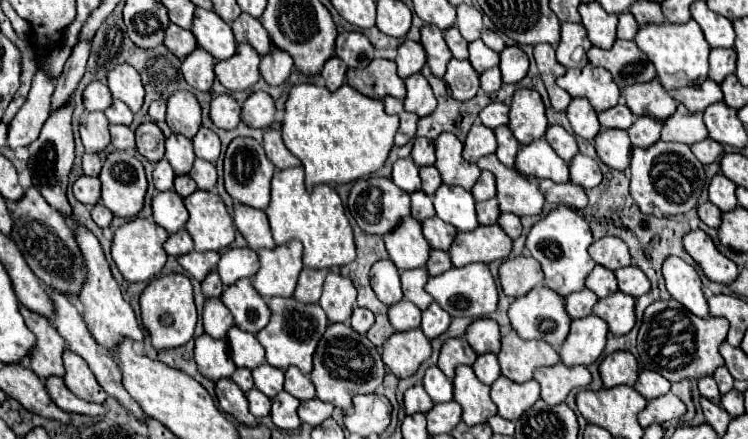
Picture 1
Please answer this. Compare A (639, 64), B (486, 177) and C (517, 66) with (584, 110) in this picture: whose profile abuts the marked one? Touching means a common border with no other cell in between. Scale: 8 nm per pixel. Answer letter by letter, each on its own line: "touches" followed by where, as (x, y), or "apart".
A: apart
B: apart
C: apart

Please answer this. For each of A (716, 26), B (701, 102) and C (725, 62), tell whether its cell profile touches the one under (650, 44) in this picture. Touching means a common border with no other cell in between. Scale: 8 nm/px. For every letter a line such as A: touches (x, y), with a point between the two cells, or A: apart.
A: touches (701, 32)
B: touches (689, 85)
C: touches (708, 63)

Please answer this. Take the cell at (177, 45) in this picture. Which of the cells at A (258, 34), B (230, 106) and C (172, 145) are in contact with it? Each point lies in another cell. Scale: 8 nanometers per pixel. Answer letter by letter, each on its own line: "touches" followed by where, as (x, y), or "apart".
A: apart
B: apart
C: apart

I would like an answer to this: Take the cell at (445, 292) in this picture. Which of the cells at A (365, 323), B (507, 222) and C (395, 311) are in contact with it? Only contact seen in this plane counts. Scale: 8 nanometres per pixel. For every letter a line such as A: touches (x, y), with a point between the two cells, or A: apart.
A: apart
B: apart
C: apart

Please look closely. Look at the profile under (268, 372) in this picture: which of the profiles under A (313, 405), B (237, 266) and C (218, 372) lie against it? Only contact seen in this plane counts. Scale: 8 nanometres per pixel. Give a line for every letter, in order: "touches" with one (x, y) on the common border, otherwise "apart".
A: apart
B: apart
C: apart

